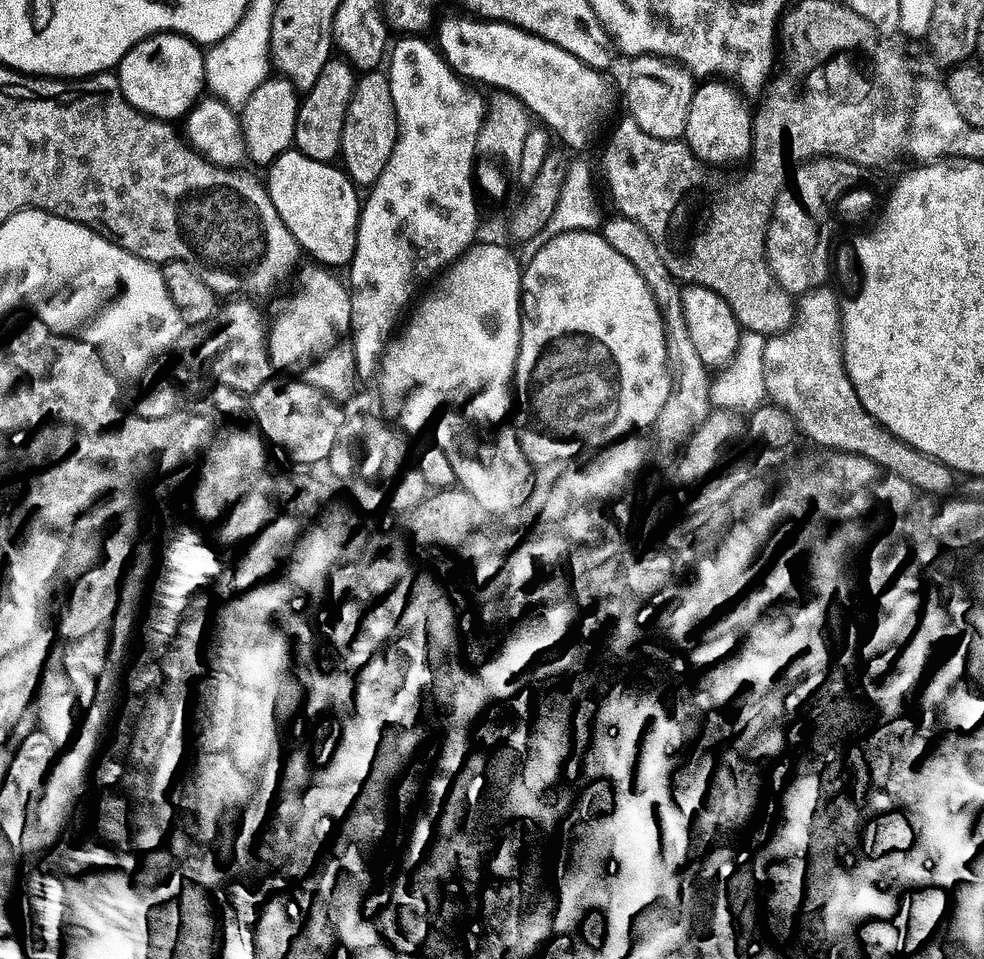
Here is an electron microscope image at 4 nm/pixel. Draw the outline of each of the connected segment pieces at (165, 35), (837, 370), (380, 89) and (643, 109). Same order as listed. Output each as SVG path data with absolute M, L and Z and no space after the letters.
M159 32L157 36L146 38L132 47L120 63L118 75L122 94L126 94L139 112L158 120L176 122L179 116L180 119L187 117L206 92L205 55L201 45L176 32Z
M831 287L815 288L805 296L799 297L796 309L796 323L790 330L780 336L773 336L766 346L766 390L768 400L775 407L786 410L794 418L797 429L803 431L820 448L828 448L833 453L849 452L852 456L870 458L878 466L885 468L890 474L898 474L910 486L914 486L925 496L944 498L955 486L957 473L942 462L922 454L911 448L906 442L899 440L890 430L886 430L862 406L858 394L848 377L844 365L844 313L841 297L831 292Z
M380 70L361 75L357 79L354 98L346 114L340 151L347 176L358 189L371 189L378 182L378 178L382 178L386 166L390 166L390 158L394 154L394 146L398 146L399 137L400 123L387 75Z
M660 56L635 57L629 64L626 102L631 119L638 122L638 126L652 138L662 141L683 139L693 94L698 87L694 75L683 64L664 60Z

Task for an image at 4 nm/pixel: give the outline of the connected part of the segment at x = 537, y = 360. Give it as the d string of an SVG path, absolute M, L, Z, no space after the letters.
M599 231L571 232L560 234L558 238L554 238L554 242L542 246L542 250L538 250L535 258L527 261L523 274L522 334L520 335L520 353L516 363L514 392L519 403L520 400L524 403L529 418L536 423L535 431L540 435L538 444L543 455L549 461L550 459L576 460L579 456L587 457L589 454L596 454L605 448L610 448L614 444L629 439L633 433L643 433L640 432L643 428L651 429L655 426L672 393L674 377L668 366L665 320L660 313L654 294L650 294L650 286L646 286L638 269L630 262L626 262L626 258L622 258L622 254L618 254L618 250L614 250L614 246L610 246L610 242L606 242Z

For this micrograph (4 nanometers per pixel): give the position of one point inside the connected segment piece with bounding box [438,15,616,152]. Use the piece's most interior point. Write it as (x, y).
(573, 100)

